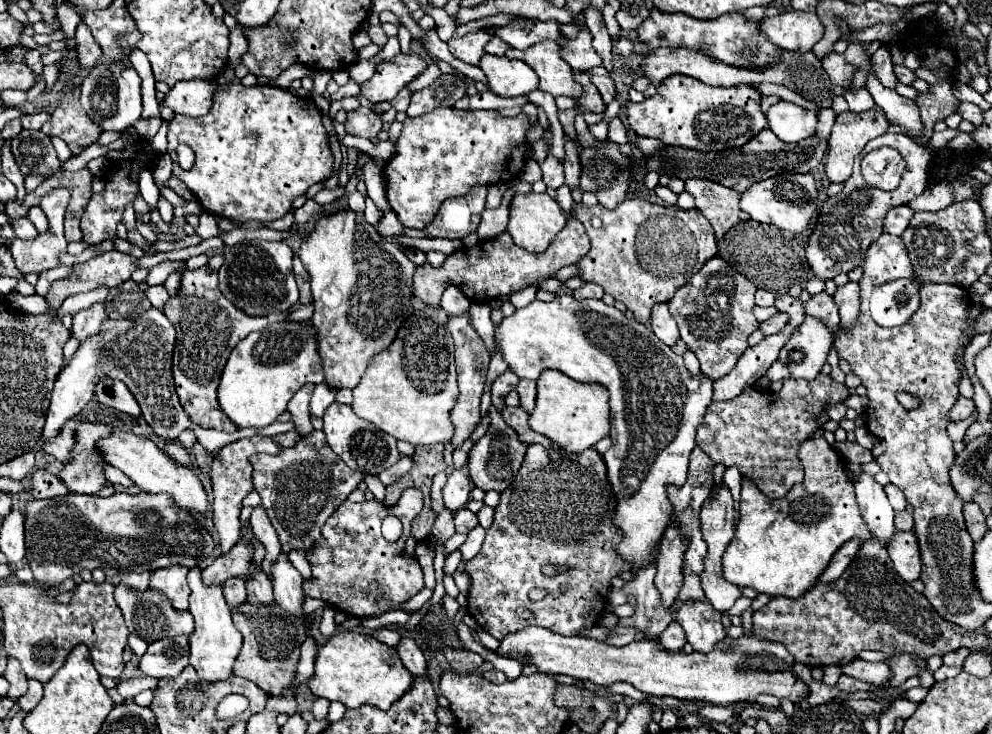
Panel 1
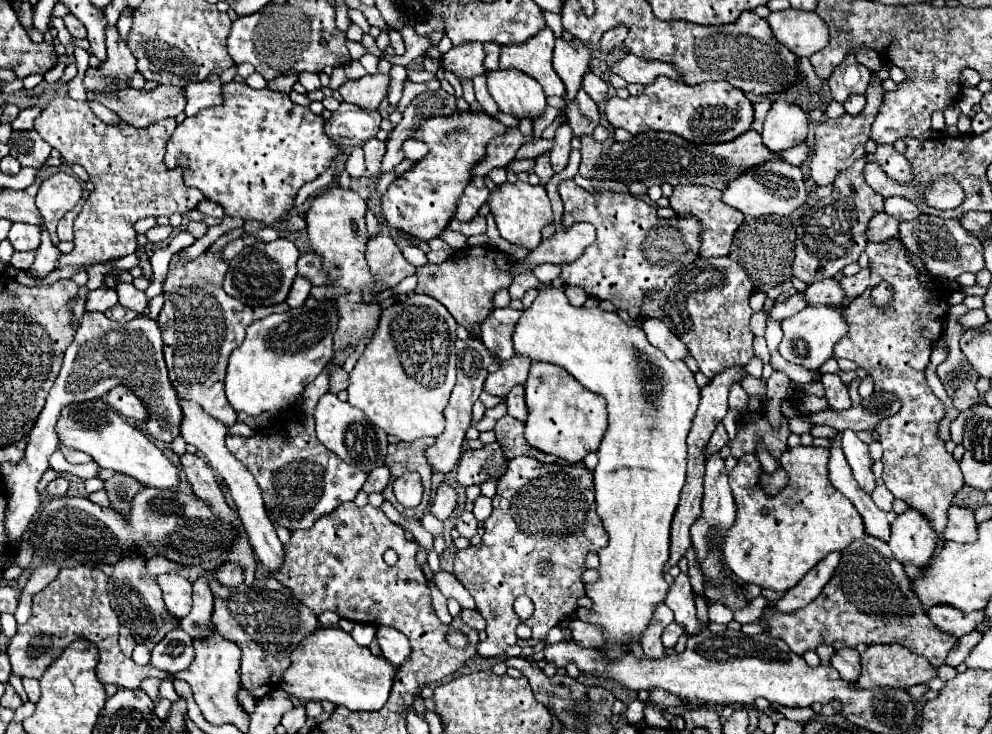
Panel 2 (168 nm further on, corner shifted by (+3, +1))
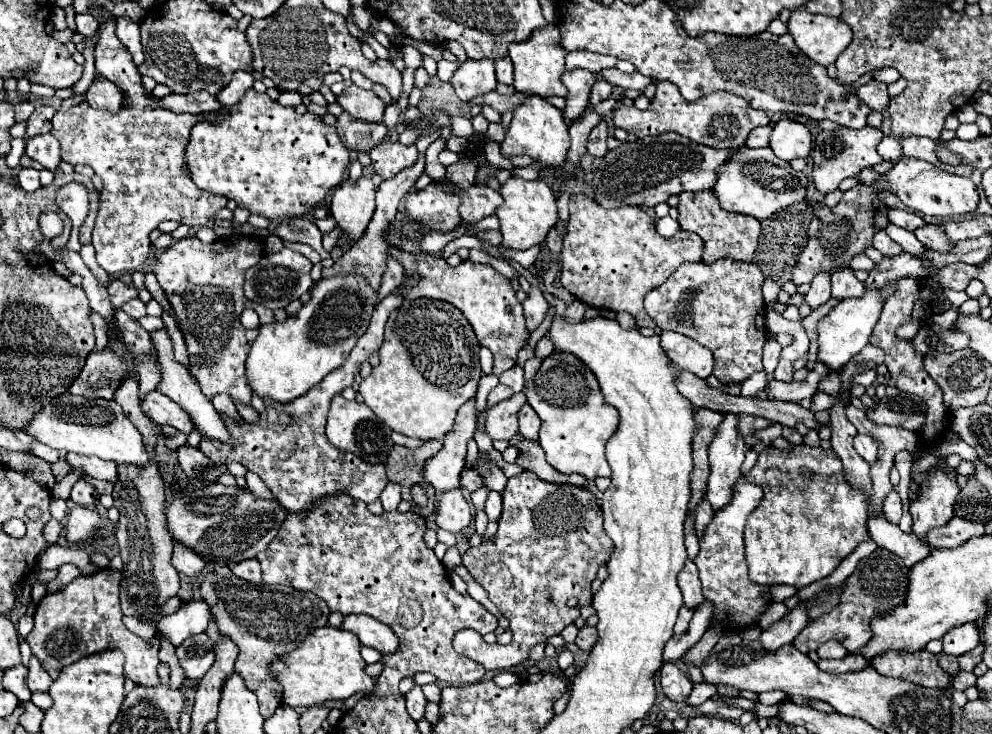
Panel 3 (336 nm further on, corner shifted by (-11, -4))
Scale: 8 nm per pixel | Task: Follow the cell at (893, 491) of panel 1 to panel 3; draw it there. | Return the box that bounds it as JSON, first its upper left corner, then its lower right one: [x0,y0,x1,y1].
[884,490,902,524]

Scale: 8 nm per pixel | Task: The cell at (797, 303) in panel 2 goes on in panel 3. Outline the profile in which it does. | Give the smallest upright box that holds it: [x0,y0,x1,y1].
[806,274,830,310]

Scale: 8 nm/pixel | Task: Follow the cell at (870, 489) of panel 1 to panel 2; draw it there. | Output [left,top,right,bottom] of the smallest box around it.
[842,431,874,493]

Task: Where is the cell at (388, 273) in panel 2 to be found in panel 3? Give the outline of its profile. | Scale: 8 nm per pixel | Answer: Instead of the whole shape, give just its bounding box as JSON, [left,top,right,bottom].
[202,274,422,514]

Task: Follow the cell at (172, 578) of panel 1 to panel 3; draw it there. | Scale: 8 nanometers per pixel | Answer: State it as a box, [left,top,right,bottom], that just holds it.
[160,600,210,646]

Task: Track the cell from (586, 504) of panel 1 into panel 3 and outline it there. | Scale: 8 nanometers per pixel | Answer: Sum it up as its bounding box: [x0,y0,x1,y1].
[454,472,614,670]

